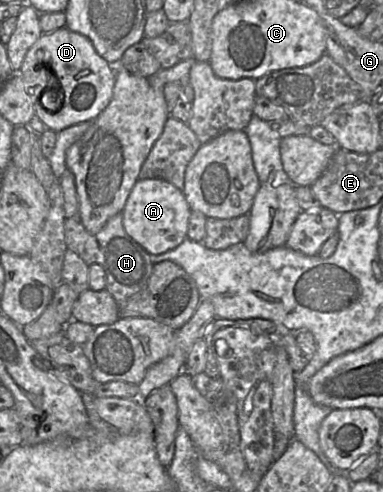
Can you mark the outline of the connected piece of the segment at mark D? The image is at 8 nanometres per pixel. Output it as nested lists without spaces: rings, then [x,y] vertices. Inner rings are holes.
[[[66,26],[50,33],[43,33],[28,50],[18,72],[23,78],[24,85],[38,78],[40,66],[45,66],[51,71],[55,78],[53,85],[56,85],[60,92],[58,102],[56,96],[44,99],[48,94],[43,93],[41,99],[34,104],[35,114],[46,129],[58,133],[85,121],[93,122],[113,97],[116,82],[115,67],[98,54],[88,37],[73,32]],[[83,69],[90,69],[90,74],[76,80],[75,76]]]

